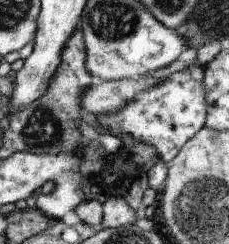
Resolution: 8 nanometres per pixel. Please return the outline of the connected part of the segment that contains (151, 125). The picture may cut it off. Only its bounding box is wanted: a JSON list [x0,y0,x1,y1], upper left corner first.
[95,65,208,162]

